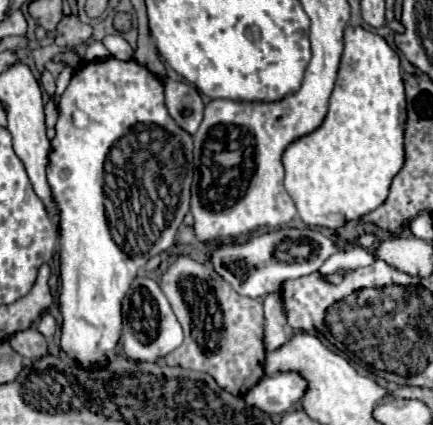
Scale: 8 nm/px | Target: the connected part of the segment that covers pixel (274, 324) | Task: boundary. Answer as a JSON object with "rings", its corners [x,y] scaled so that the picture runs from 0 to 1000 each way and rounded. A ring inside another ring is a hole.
{"rings":[[[619,692],[610,701],[610,814],[614,828],[633,828],[661,809],[665,791],[661,734],[647,692]]]}

